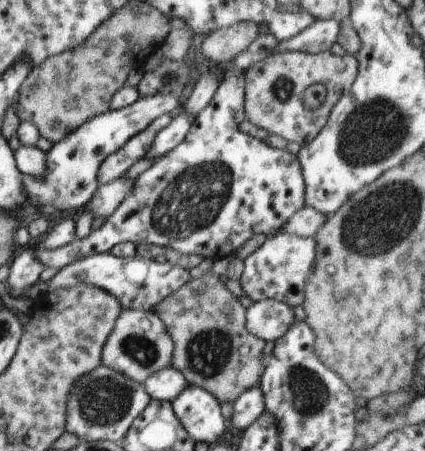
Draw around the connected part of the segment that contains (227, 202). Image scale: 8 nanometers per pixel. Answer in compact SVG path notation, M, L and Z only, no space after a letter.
M235 65L227 66L213 98L198 112L185 138L135 179L130 196L106 218L100 229L91 231L83 240L76 238L62 247L36 248L34 255L44 268L51 266L60 269L90 254L110 252L115 245L124 242L132 242L137 246L159 245L186 255L199 255L216 261L224 256L234 256L237 248L255 234L263 234L269 238L281 232L293 214L305 206L306 190L302 166L298 155L291 154L286 149L270 147L265 141L241 132L240 124L246 118L244 74L245 70Z

